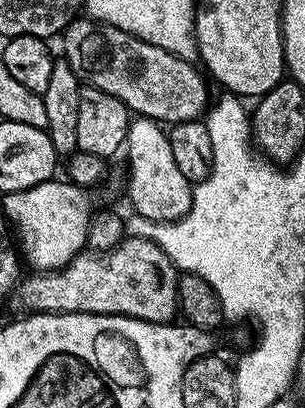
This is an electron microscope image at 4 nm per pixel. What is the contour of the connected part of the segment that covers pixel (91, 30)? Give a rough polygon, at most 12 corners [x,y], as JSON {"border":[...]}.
{"border":[[117,26],[63,29],[86,87],[172,126],[208,111],[208,77]]}

